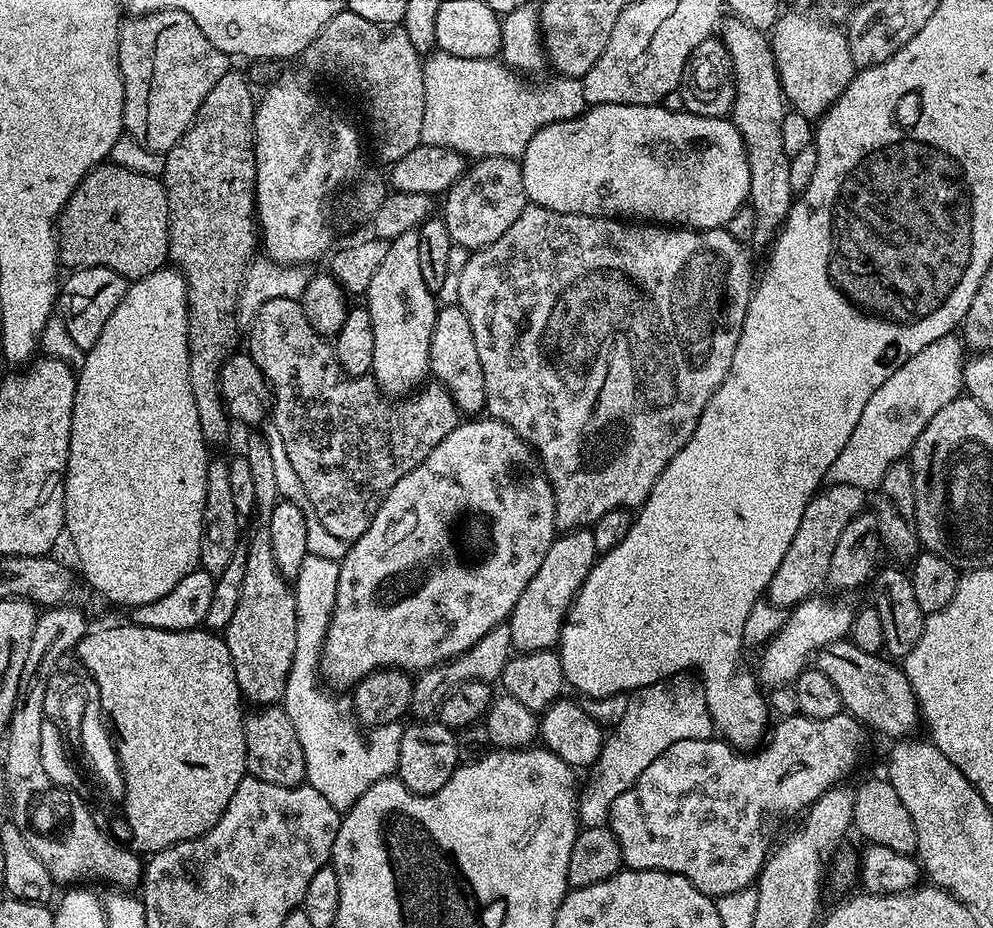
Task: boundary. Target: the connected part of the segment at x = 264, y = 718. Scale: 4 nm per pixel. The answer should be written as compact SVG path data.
M260 706L249 711L244 717L244 741L247 775L287 788L299 788L305 783L308 774L306 754L303 753L302 742L298 740L298 730L294 730L294 722L290 722L283 707Z

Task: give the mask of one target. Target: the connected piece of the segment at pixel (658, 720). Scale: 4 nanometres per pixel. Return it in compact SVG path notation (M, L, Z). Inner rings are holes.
M695 675L670 676L645 688L637 688L628 697L626 714L614 725L616 736L607 737L600 758L594 765L596 777L578 800L578 820L586 828L607 825L610 806L620 791L637 780L665 748L679 740L706 740L713 735L712 715L704 697L704 685Z

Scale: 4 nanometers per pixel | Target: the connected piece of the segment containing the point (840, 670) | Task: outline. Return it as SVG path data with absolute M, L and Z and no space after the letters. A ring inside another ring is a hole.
M842 639L821 648L814 657L814 666L834 682L838 694L842 694L844 712L856 717L861 725L868 727L869 724L874 731L891 738L908 738L913 735L916 723L921 723L916 695L899 663L880 654L866 653Z

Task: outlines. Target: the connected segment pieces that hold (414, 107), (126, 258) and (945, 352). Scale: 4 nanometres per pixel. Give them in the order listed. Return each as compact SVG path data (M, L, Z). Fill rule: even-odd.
M342 11L310 42L310 46L302 53L302 61L312 72L320 76L333 76L344 84L349 84L360 95L364 103L364 116L368 119L368 132L376 143L376 152L385 160L388 166L401 160L410 150L421 144L422 122L424 110L423 96L423 70L425 61L422 53L414 48L410 34L406 34L403 23L391 24L390 22L370 22L350 11Z
M111 162L95 168L76 188L58 221L60 262L65 269L109 268L131 282L165 267L168 254L168 190L163 179L147 176Z
M953 334L930 342L923 350L918 350L901 368L894 370L878 390L874 390L850 442L842 446L842 454L834 466L830 466L826 477L828 484L849 484L865 490L876 490L882 482L883 475L892 463L903 461L911 453L914 442L926 422L950 402L961 395L964 386L964 365L966 363L965 345L959 335Z

